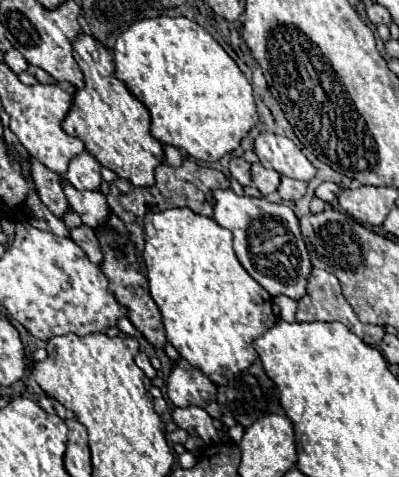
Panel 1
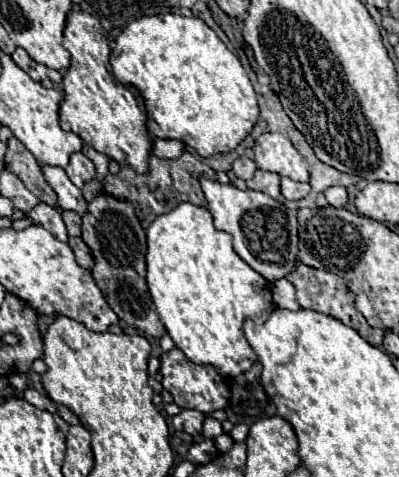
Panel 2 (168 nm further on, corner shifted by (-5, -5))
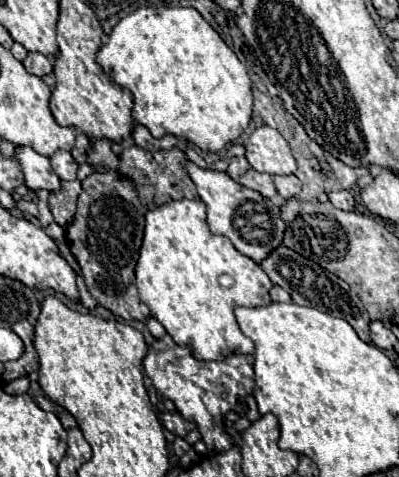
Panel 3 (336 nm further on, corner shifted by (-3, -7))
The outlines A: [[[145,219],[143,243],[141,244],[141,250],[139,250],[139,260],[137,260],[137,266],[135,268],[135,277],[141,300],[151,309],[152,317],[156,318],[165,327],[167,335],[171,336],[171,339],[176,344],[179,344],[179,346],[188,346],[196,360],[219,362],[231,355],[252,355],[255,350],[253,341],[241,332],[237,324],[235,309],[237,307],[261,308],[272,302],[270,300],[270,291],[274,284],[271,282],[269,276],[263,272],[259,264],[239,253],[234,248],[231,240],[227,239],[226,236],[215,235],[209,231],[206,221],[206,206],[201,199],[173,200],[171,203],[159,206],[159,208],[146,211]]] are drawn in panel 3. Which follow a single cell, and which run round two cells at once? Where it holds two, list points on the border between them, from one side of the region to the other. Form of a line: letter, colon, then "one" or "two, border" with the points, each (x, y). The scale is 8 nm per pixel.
A: one

